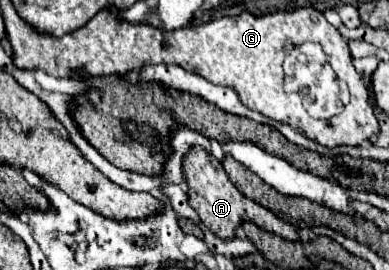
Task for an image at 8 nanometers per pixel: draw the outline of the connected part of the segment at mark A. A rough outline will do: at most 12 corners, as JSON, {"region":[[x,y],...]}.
{"region":[[199,147],[183,161],[189,203],[223,241],[251,221],[287,241],[293,225],[241,195]]}

